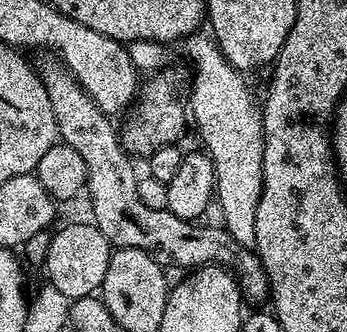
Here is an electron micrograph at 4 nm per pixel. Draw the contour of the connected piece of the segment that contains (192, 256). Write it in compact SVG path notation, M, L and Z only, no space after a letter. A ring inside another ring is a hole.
M48 57L38 66L38 73L44 79L46 96L50 96L50 108L54 108L56 133L59 141L74 148L74 152L82 156L82 164L86 164L86 194L92 200L94 225L110 245L114 248L138 248L165 268L222 266L236 278L245 303L267 303L270 298L268 277L259 256L240 244L223 225L200 226L204 224L182 220L168 209L146 208L146 204L142 204L136 191L138 178L132 167L133 159L124 149L117 127L112 127L113 119L84 91L73 74L55 57Z

